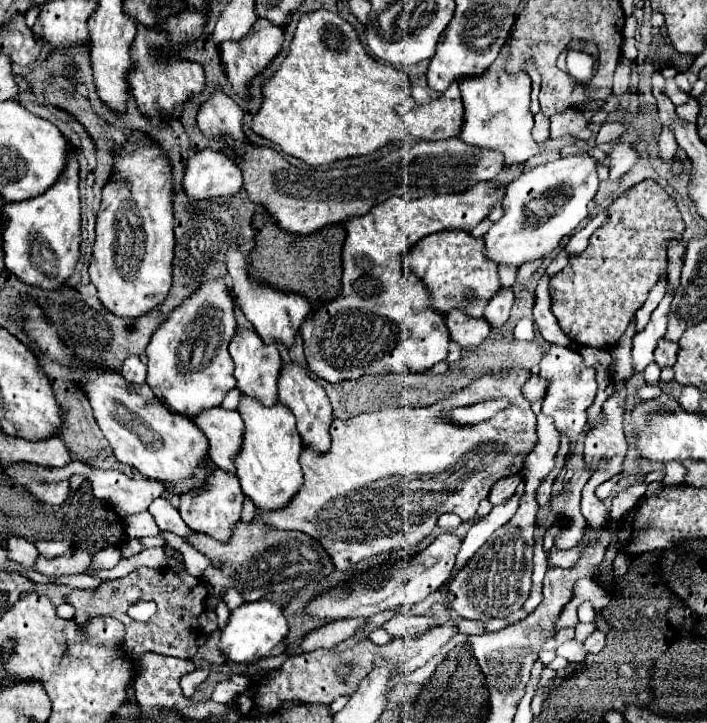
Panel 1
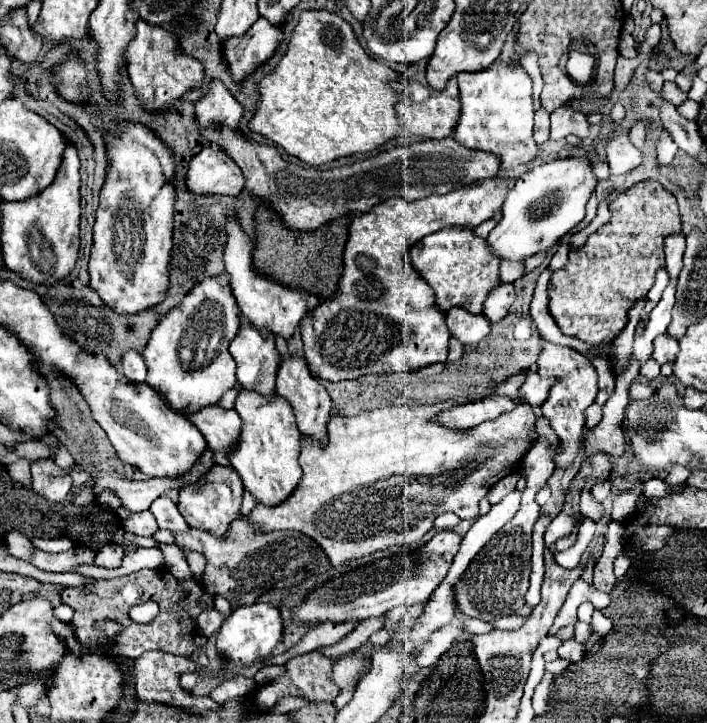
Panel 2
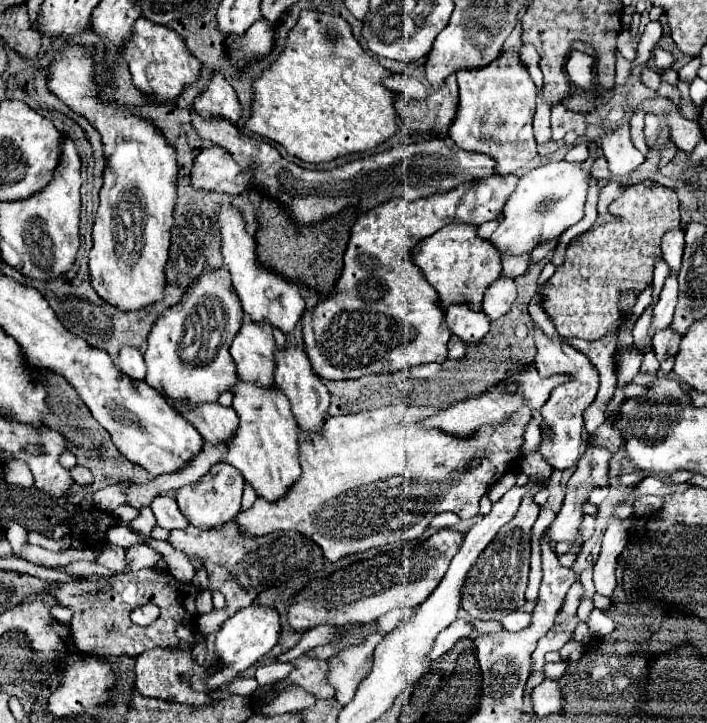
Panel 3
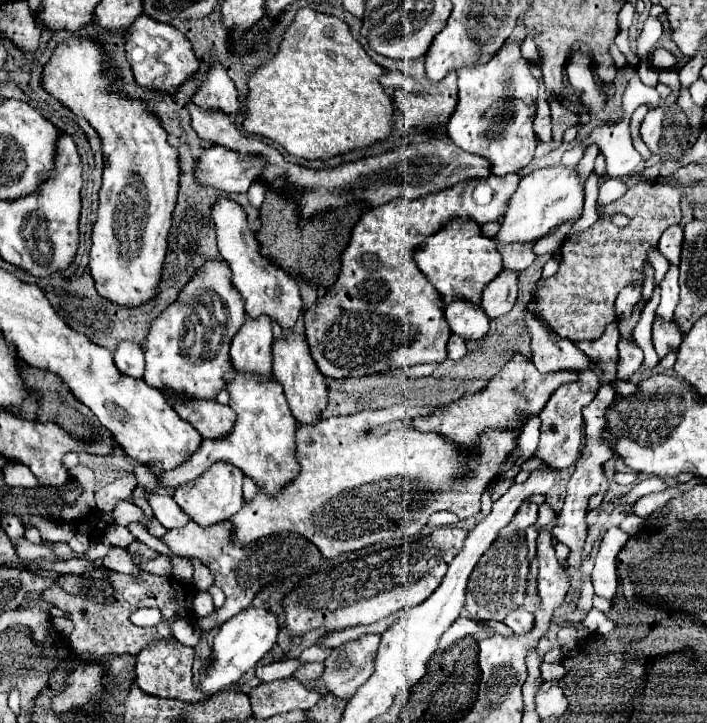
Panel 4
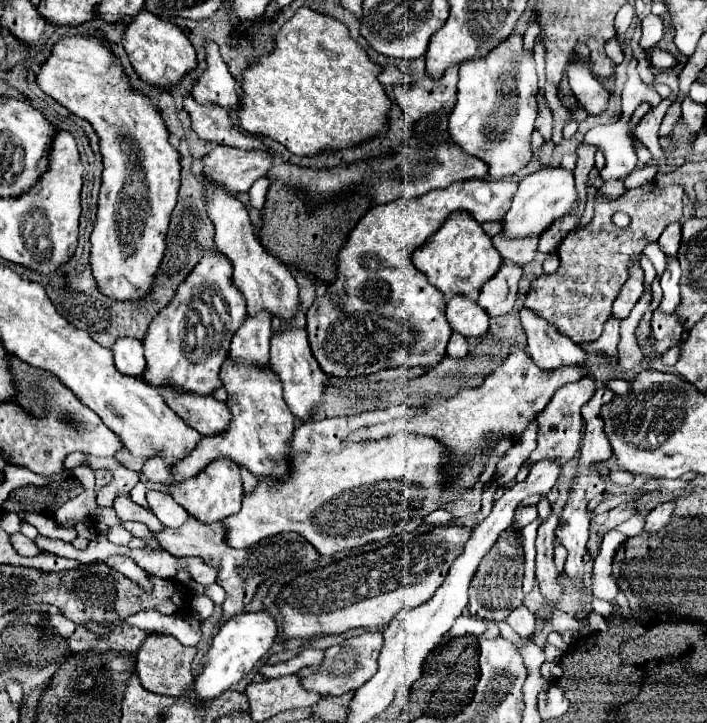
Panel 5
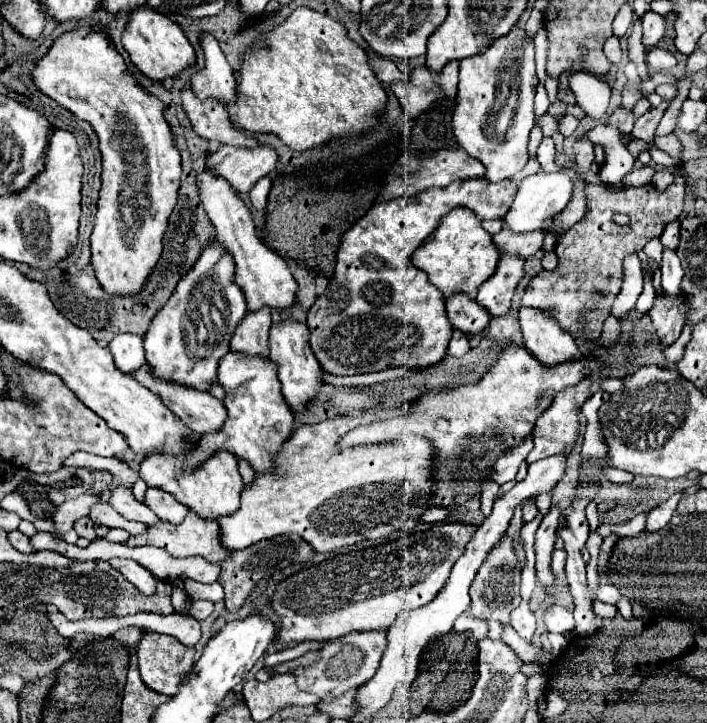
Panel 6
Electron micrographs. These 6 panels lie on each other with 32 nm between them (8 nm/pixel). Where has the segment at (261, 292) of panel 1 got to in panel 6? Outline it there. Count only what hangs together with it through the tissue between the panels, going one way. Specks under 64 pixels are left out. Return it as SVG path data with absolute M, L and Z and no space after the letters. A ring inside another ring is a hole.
M202 170L198 174L198 188L200 188L200 200L206 208L212 224L216 226L216 238L218 242L232 254L236 262L236 282L244 290L248 300L248 310L258 310L262 306L270 308L290 308L296 294L296 282L286 266L284 258L278 258L274 250L270 250L258 236L256 226L252 222L250 208L240 200L238 192L224 180L214 178L210 170Z

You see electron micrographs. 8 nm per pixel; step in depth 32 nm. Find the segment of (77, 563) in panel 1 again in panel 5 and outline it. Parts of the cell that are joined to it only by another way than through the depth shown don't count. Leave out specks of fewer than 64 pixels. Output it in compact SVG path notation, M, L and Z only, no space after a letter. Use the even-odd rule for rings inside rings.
M16 532L14 536L10 536L10 542L12 542L14 550L16 550L18 554L22 554L22 556L36 556L36 554L42 552L40 548L34 546L32 540L28 540L24 534L18 534L18 532Z

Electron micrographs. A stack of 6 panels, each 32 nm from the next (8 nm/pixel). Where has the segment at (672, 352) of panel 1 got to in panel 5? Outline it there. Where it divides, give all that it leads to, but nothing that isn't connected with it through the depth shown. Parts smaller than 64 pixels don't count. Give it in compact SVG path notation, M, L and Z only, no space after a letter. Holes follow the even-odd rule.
M656 308L652 312L652 330L656 336L656 350L664 354L678 342L682 334L682 322L678 322L678 312L674 310L674 314L662 314L662 310Z

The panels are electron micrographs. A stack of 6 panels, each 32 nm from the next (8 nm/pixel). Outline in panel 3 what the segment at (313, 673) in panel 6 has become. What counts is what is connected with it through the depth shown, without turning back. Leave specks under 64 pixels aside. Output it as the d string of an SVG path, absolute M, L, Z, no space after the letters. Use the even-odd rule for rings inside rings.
M372 633L360 644L352 644L340 650L336 656L328 658L330 670L326 678L330 686L336 688L336 699L340 704L348 704L358 688L358 682L370 674L374 660L374 648L382 642L385 633Z

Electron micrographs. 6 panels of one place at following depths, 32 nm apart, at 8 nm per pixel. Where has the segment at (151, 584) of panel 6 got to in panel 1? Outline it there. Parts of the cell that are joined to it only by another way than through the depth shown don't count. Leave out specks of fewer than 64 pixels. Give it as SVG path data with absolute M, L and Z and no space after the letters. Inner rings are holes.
M106 546L106 550L100 550L100 552L94 554L92 568L96 568L96 570L114 568L120 562L120 558L122 558L122 554L120 554L118 546Z

